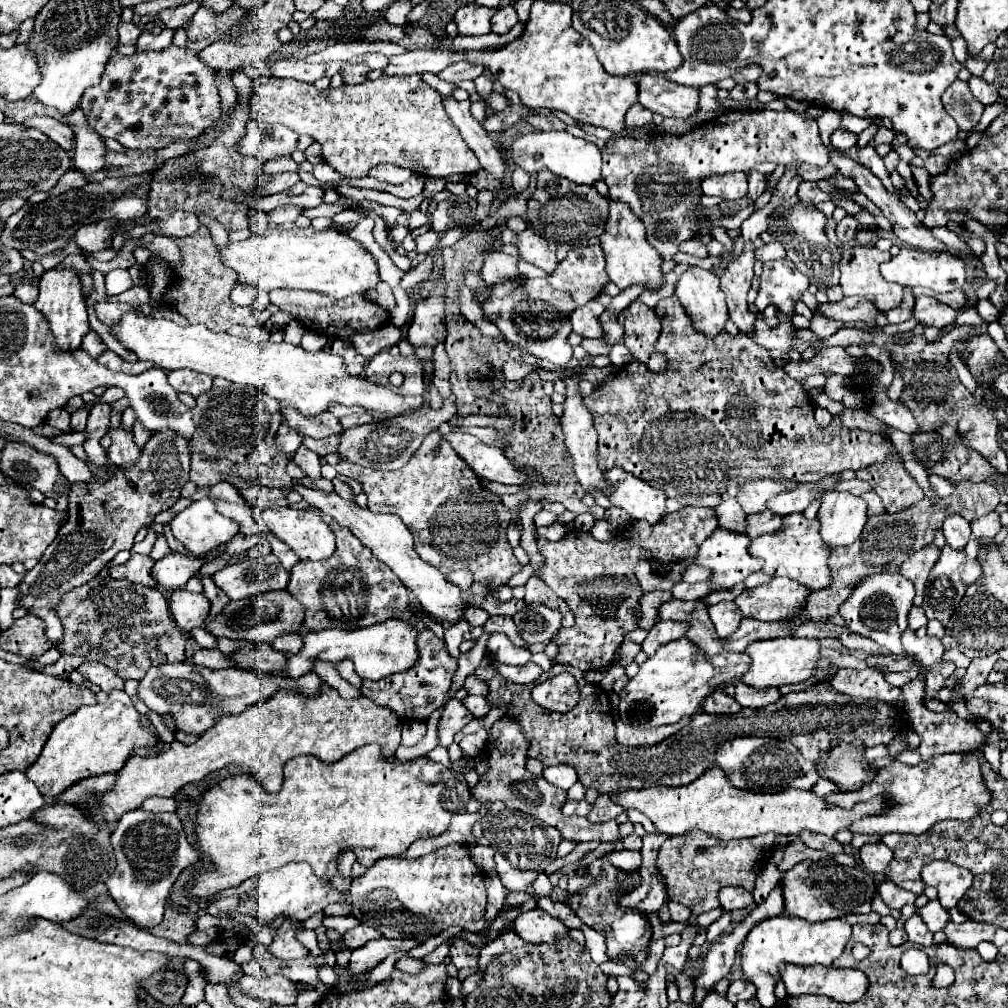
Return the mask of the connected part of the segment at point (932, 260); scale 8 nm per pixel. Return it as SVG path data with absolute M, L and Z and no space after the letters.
M902 249L896 257L880 265L880 273L886 281L898 283L902 287L926 287L936 293L950 293L956 289L962 289L966 271L964 271L964 259L960 255L952 253L926 253L916 249Z

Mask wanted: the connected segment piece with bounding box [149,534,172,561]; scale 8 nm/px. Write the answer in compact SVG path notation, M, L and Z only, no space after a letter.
M157 534L157 540L149 556L152 557L154 561L158 561L159 559L163 558L166 554L170 553L171 551L172 550L169 547L164 535Z

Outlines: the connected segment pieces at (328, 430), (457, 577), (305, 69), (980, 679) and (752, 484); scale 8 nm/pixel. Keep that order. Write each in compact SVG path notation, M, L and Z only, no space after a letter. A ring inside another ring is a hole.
M294 411L292 417L284 417L284 423L288 423L288 427L292 427L294 431L300 431L304 437L312 439L324 439L334 433L342 433L340 421L328 411L314 417L302 417L298 411Z
M464 569L464 571L450 571L450 573L446 575L446 579L452 581L452 583L456 583L456 585L460 585L462 591L470 591L470 587L472 587L472 583L474 583L472 573L466 571L466 569Z
M278 59L272 61L270 71L274 77L288 77L304 83L314 83L320 77L332 77L336 75L344 65L340 61L336 63L306 63L304 59Z
M994 653L994 655L990 655L990 657L972 659L966 675L964 675L962 681L960 681L960 687L952 689L952 691L954 691L954 699L952 699L952 701L956 701L956 697L962 697L962 699L964 699L968 693L972 693L972 691L976 691L980 685L984 685L984 683L986 683L986 677L988 677L988 673L992 671L992 667L994 667L996 661L998 661L998 653Z
M756 479L756 481L746 481L740 493L736 495L738 503L744 507L748 513L762 513L766 509L768 499L772 495L780 495L784 491L796 489L796 481L774 481L774 479Z

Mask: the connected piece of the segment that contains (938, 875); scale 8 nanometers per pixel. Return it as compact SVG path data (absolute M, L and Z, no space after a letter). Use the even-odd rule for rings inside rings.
M932 861L924 865L922 879L926 885L938 889L938 901L942 907L952 909L972 887L972 873L966 867L956 867L948 861Z

